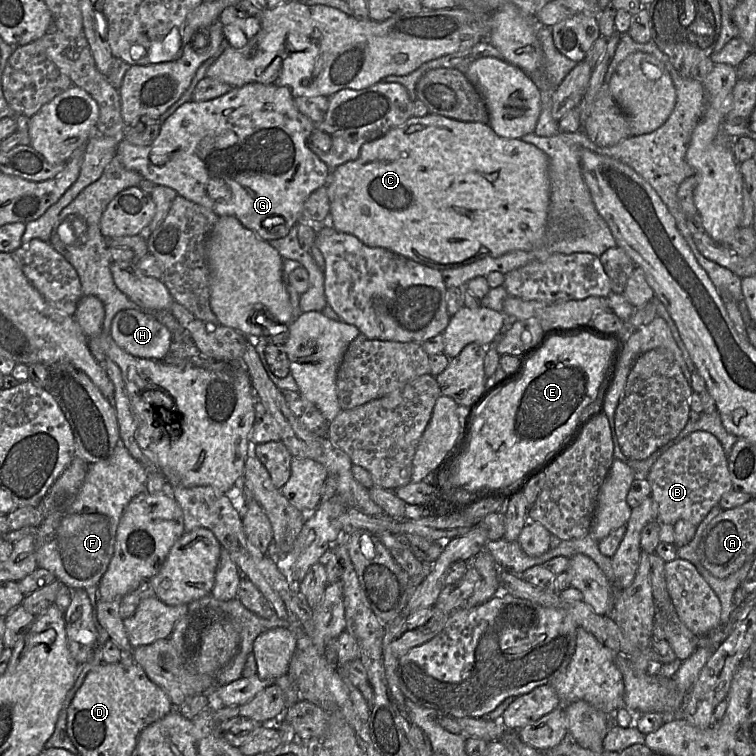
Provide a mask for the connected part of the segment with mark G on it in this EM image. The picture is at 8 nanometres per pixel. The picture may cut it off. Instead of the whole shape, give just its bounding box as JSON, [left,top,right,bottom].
[114,83,331,241]

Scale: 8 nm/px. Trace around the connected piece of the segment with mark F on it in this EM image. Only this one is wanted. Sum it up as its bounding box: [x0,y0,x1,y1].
[35,439,148,589]

